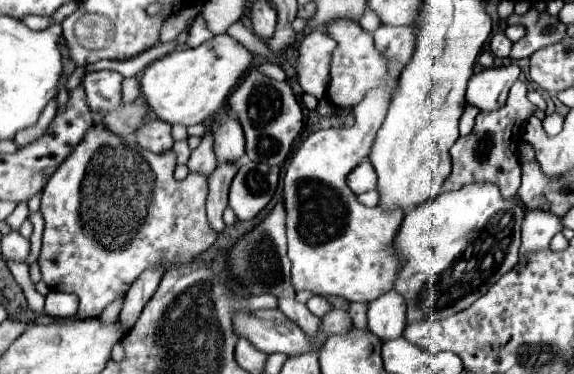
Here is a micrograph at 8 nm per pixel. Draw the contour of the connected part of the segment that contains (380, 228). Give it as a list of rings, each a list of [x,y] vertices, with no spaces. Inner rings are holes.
[[[371,90],[365,100],[357,106],[357,110],[353,110],[353,116],[355,116],[355,124],[351,128],[329,128],[329,130],[317,130],[313,134],[309,134],[309,138],[301,144],[301,148],[295,152],[295,156],[291,158],[289,166],[287,166],[287,172],[285,172],[285,190],[283,190],[283,204],[285,204],[285,210],[287,210],[287,240],[289,240],[289,260],[291,260],[291,280],[293,280],[293,288],[295,292],[301,292],[301,290],[307,290],[311,294],[319,294],[319,296],[327,296],[327,294],[337,294],[337,296],[343,296],[347,298],[349,302],[371,302],[375,298],[379,298],[381,294],[389,292],[395,284],[395,278],[397,278],[397,270],[401,268],[401,258],[395,254],[395,236],[401,228],[401,222],[403,222],[403,212],[401,210],[395,210],[393,214],[385,214],[383,210],[375,210],[375,208],[367,208],[363,206],[357,196],[349,190],[347,186],[347,176],[349,176],[349,170],[355,170],[355,166],[359,166],[363,162],[363,158],[369,156],[371,152],[371,146],[373,146],[373,140],[375,140],[375,134],[379,130],[379,126],[383,124],[383,118],[387,114],[387,108],[389,108],[389,92],[387,90]]]

